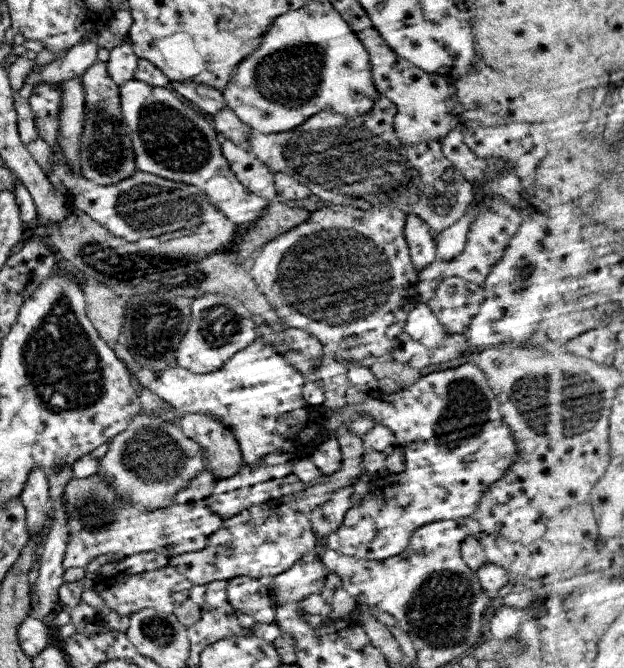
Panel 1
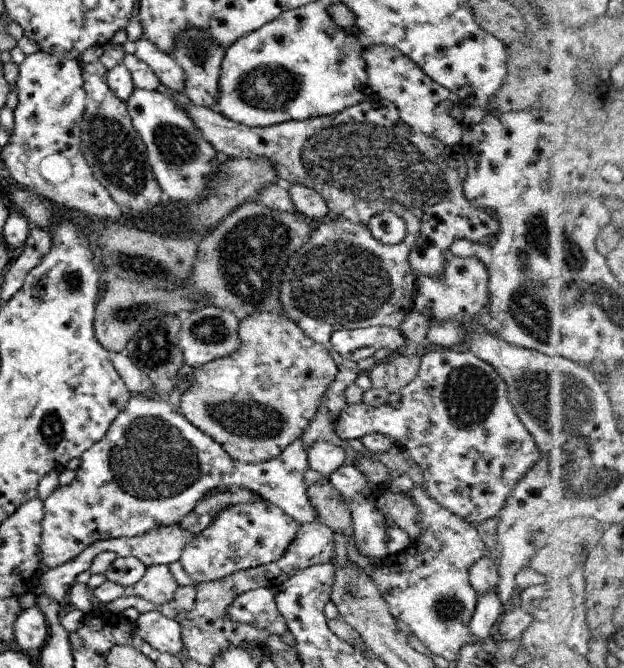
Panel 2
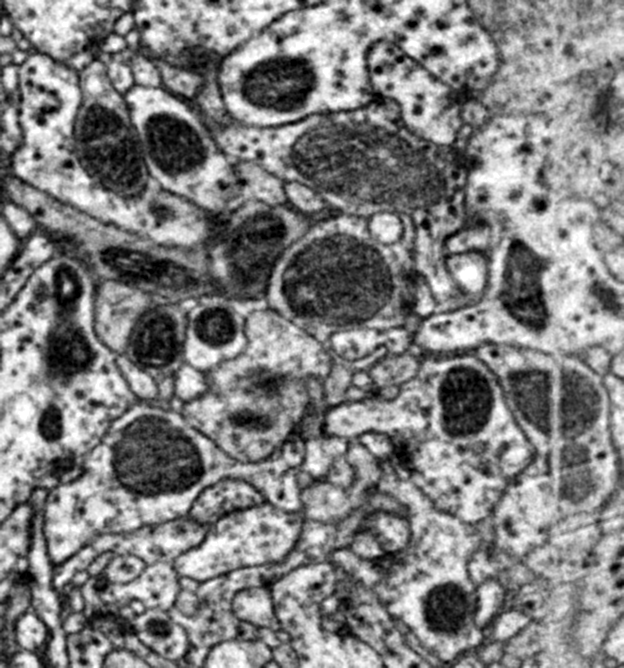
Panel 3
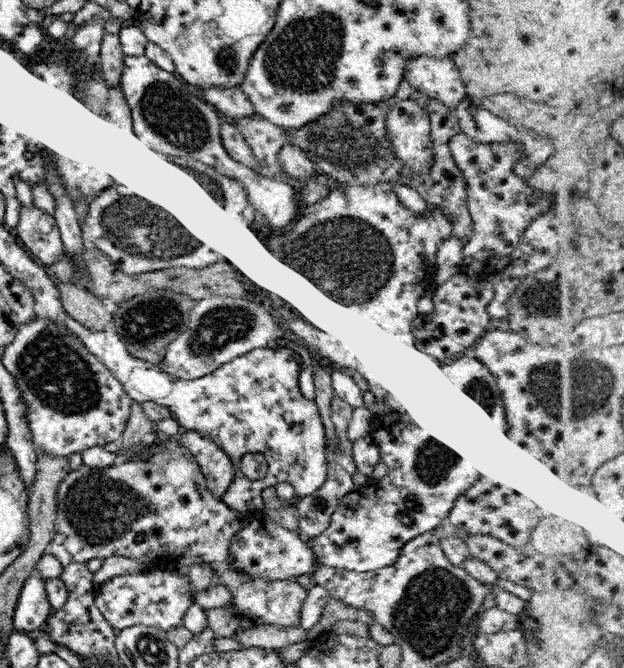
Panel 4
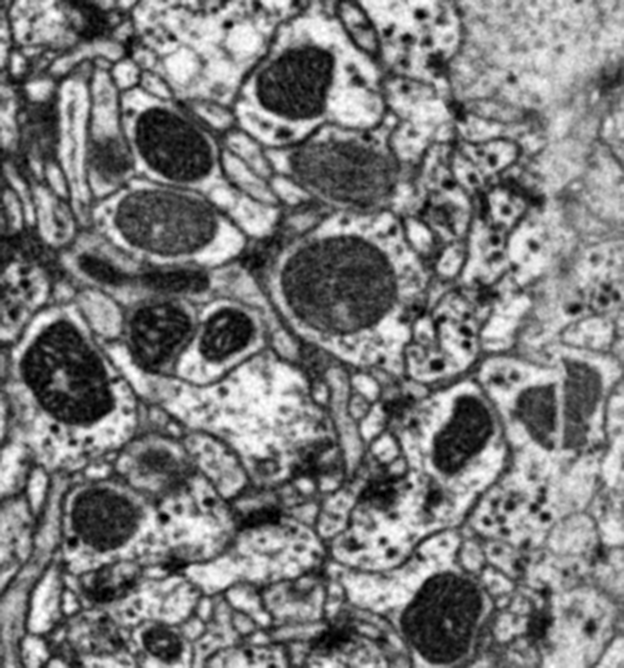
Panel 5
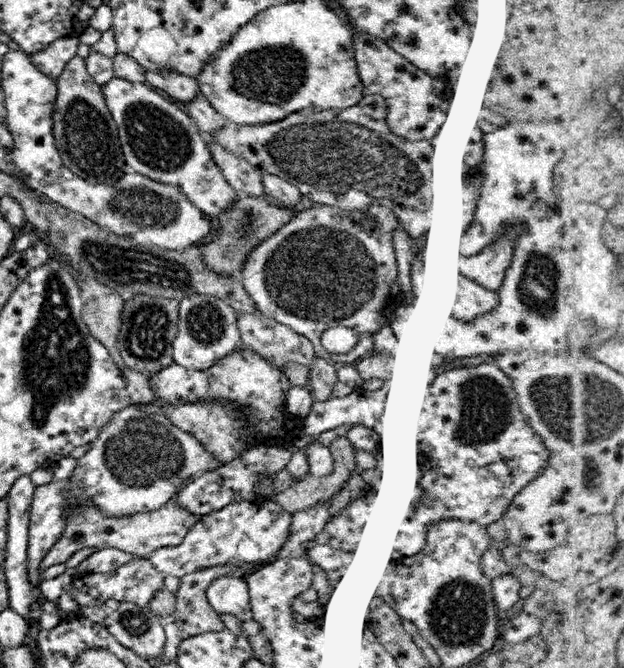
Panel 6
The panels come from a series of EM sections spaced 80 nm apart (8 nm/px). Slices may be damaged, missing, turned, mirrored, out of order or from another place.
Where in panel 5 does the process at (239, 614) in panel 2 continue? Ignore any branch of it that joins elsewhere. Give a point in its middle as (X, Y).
(245, 599)

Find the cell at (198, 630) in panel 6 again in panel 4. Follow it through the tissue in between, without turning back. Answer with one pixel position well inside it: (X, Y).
(200, 644)

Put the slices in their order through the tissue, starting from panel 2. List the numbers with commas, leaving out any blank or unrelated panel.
2, 3, 6, 1, 5, 4

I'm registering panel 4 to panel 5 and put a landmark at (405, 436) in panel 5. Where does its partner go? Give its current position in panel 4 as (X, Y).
(386, 446)

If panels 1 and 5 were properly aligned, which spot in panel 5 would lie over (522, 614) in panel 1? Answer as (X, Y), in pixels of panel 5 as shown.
(526, 625)

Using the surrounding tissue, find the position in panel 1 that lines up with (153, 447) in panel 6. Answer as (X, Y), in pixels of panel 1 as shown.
(165, 450)

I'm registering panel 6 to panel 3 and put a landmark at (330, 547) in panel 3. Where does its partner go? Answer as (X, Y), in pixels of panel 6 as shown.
(313, 543)

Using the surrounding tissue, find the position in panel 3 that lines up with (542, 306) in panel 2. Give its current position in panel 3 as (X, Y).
(542, 306)

